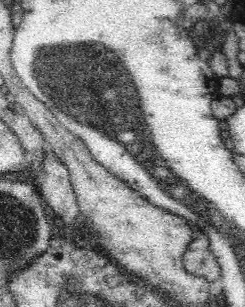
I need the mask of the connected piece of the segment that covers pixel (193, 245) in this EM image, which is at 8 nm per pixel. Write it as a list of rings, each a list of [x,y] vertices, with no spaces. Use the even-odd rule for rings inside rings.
[[[200,235],[192,239],[186,247],[182,260],[187,273],[205,278],[212,283],[219,281],[220,265],[210,250],[210,241],[207,236]]]

